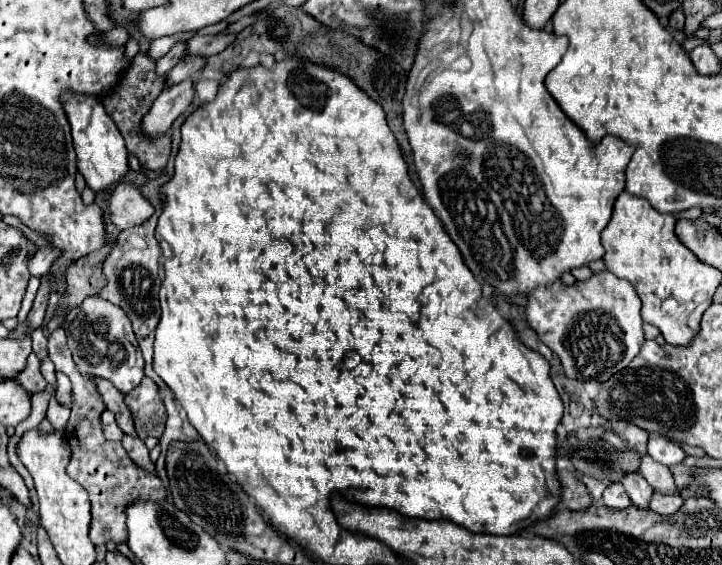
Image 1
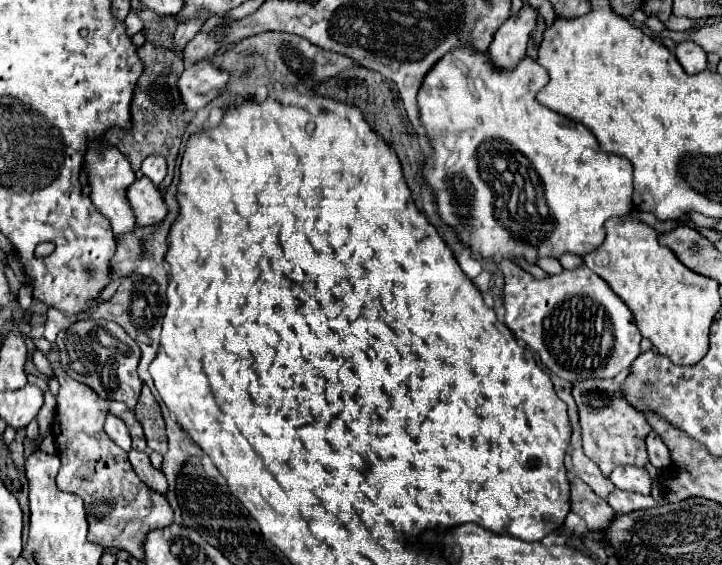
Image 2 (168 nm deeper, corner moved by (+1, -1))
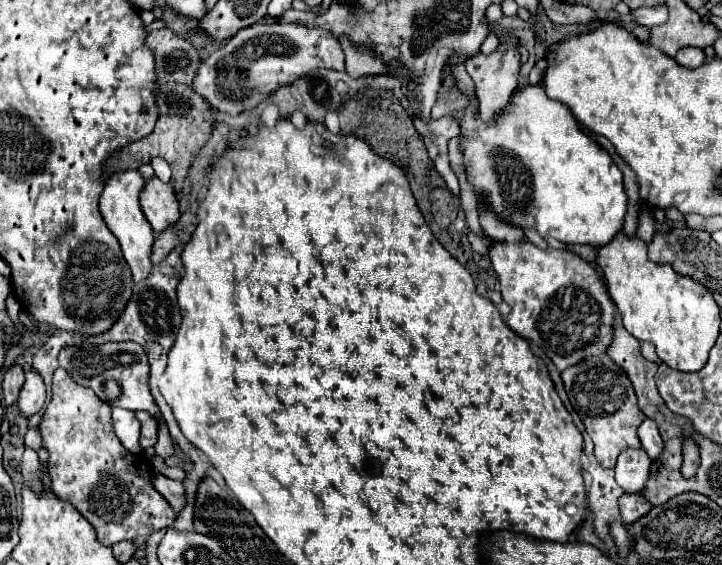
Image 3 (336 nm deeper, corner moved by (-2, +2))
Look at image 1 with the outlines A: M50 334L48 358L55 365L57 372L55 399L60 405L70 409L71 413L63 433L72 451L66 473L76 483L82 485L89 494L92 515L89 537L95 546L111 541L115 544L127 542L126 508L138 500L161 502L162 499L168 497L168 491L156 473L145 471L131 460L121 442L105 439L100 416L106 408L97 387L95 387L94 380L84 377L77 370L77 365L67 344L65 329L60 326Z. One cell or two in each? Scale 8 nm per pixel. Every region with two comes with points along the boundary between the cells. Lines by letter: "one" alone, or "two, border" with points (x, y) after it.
A: two, border (57, 373), (59, 371), (62, 372), (70, 381), (73, 395), (70, 410)

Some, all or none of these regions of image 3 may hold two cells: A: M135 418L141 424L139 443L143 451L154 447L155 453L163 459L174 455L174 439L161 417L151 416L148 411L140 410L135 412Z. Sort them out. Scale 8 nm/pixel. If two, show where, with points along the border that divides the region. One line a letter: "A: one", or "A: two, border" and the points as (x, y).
A: two, border (156, 417), (157, 431), (154, 446)

